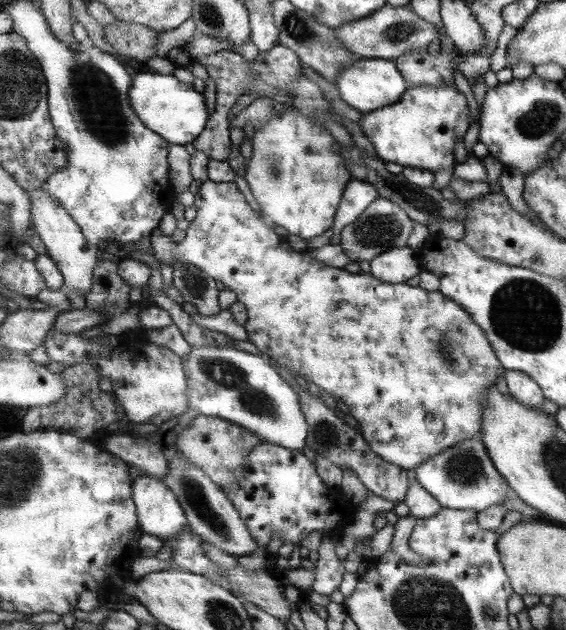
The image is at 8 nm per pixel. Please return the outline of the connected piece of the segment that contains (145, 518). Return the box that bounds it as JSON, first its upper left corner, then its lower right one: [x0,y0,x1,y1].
[133,476,188,541]

